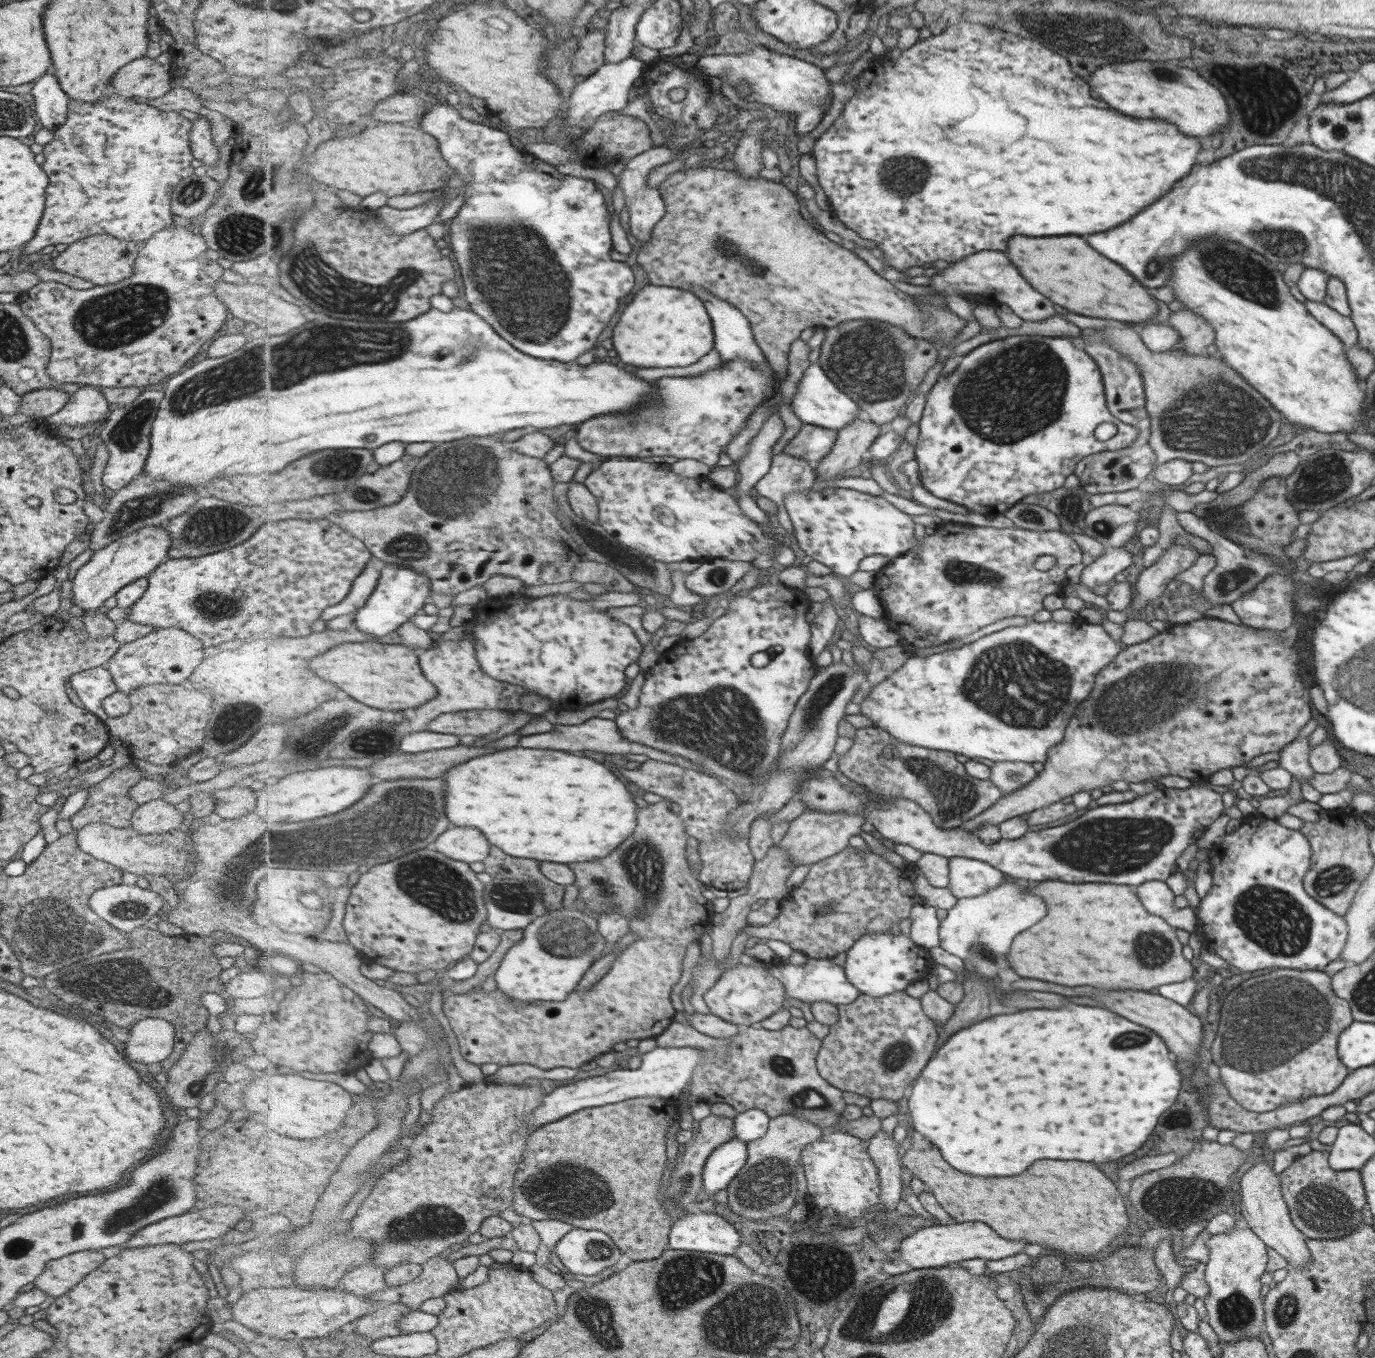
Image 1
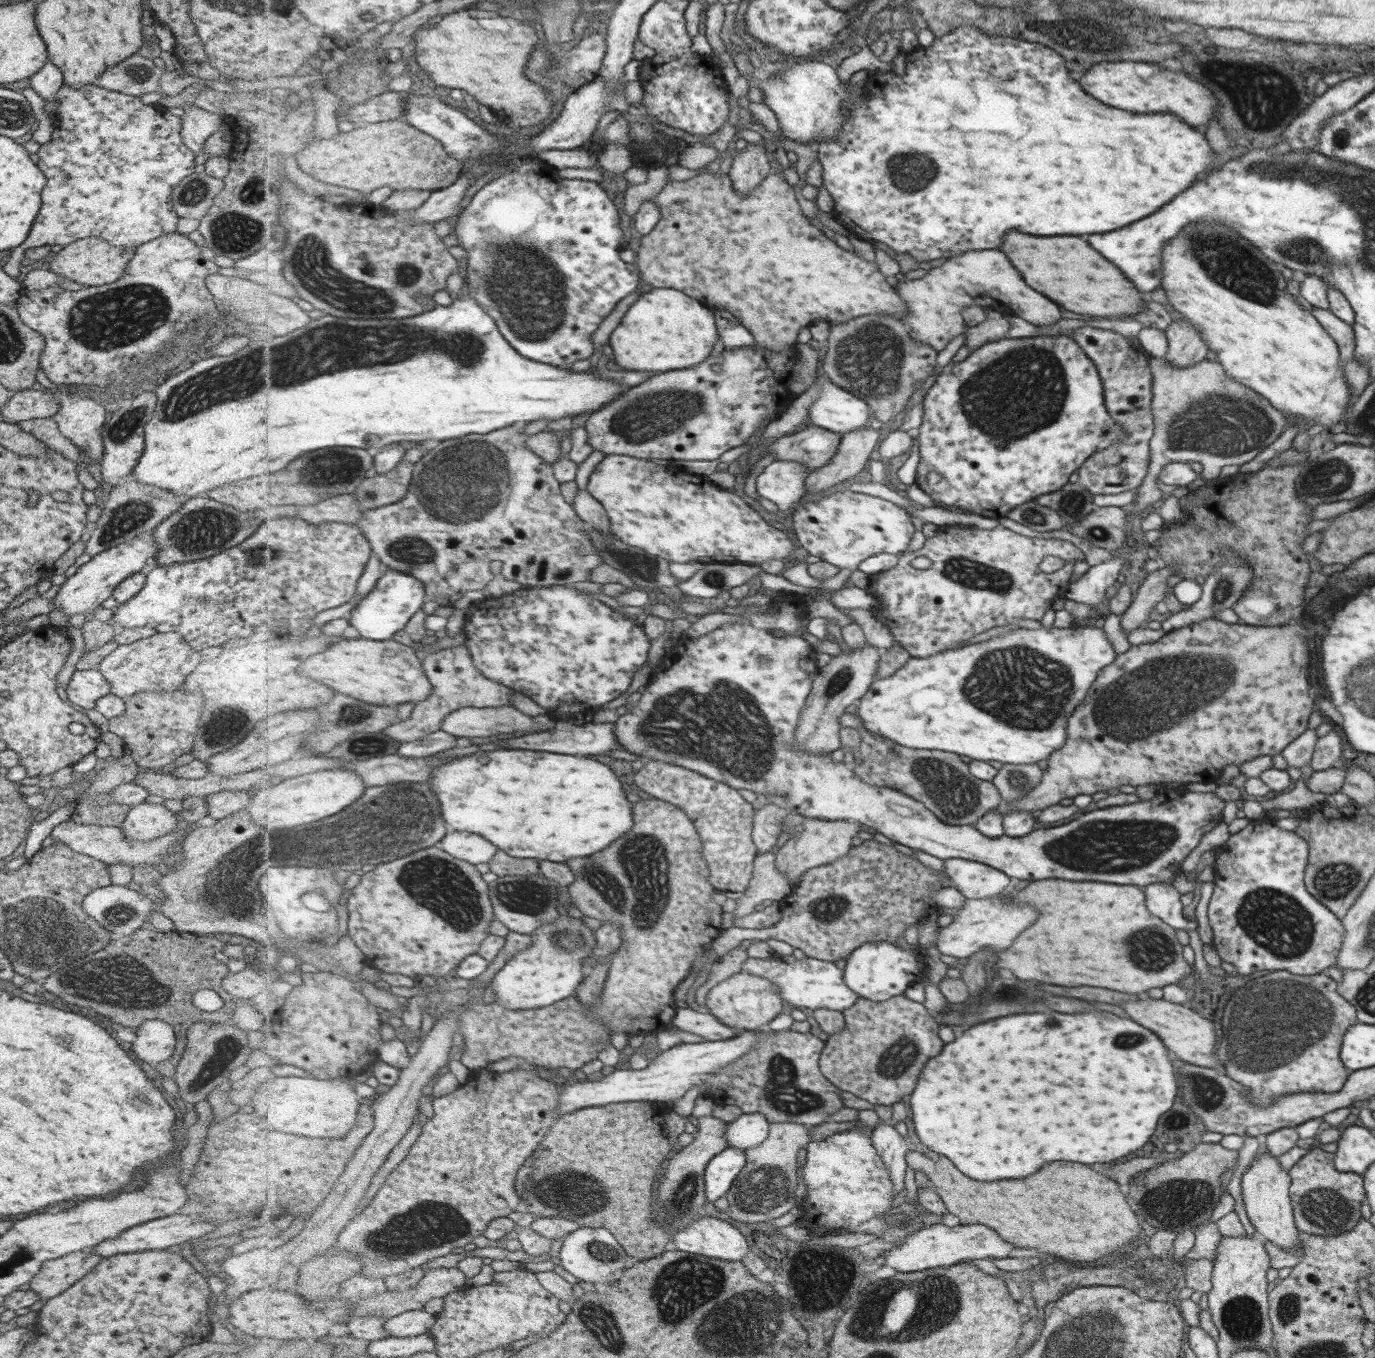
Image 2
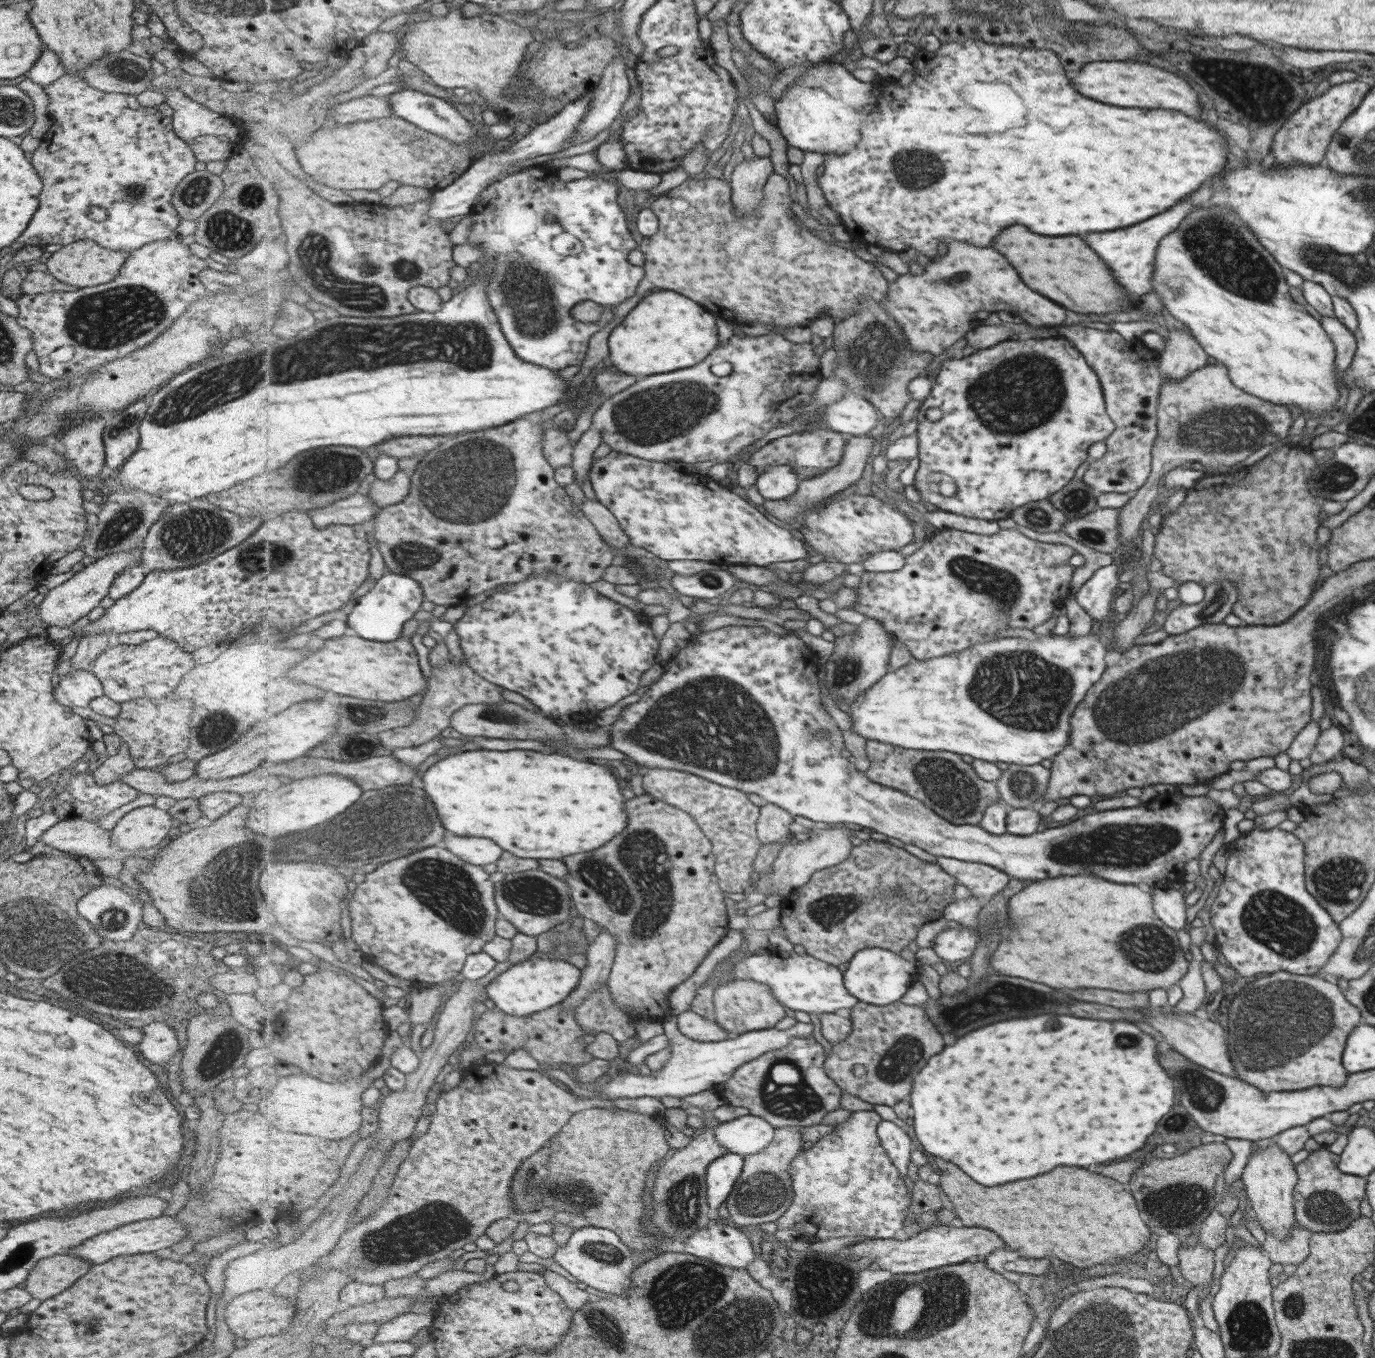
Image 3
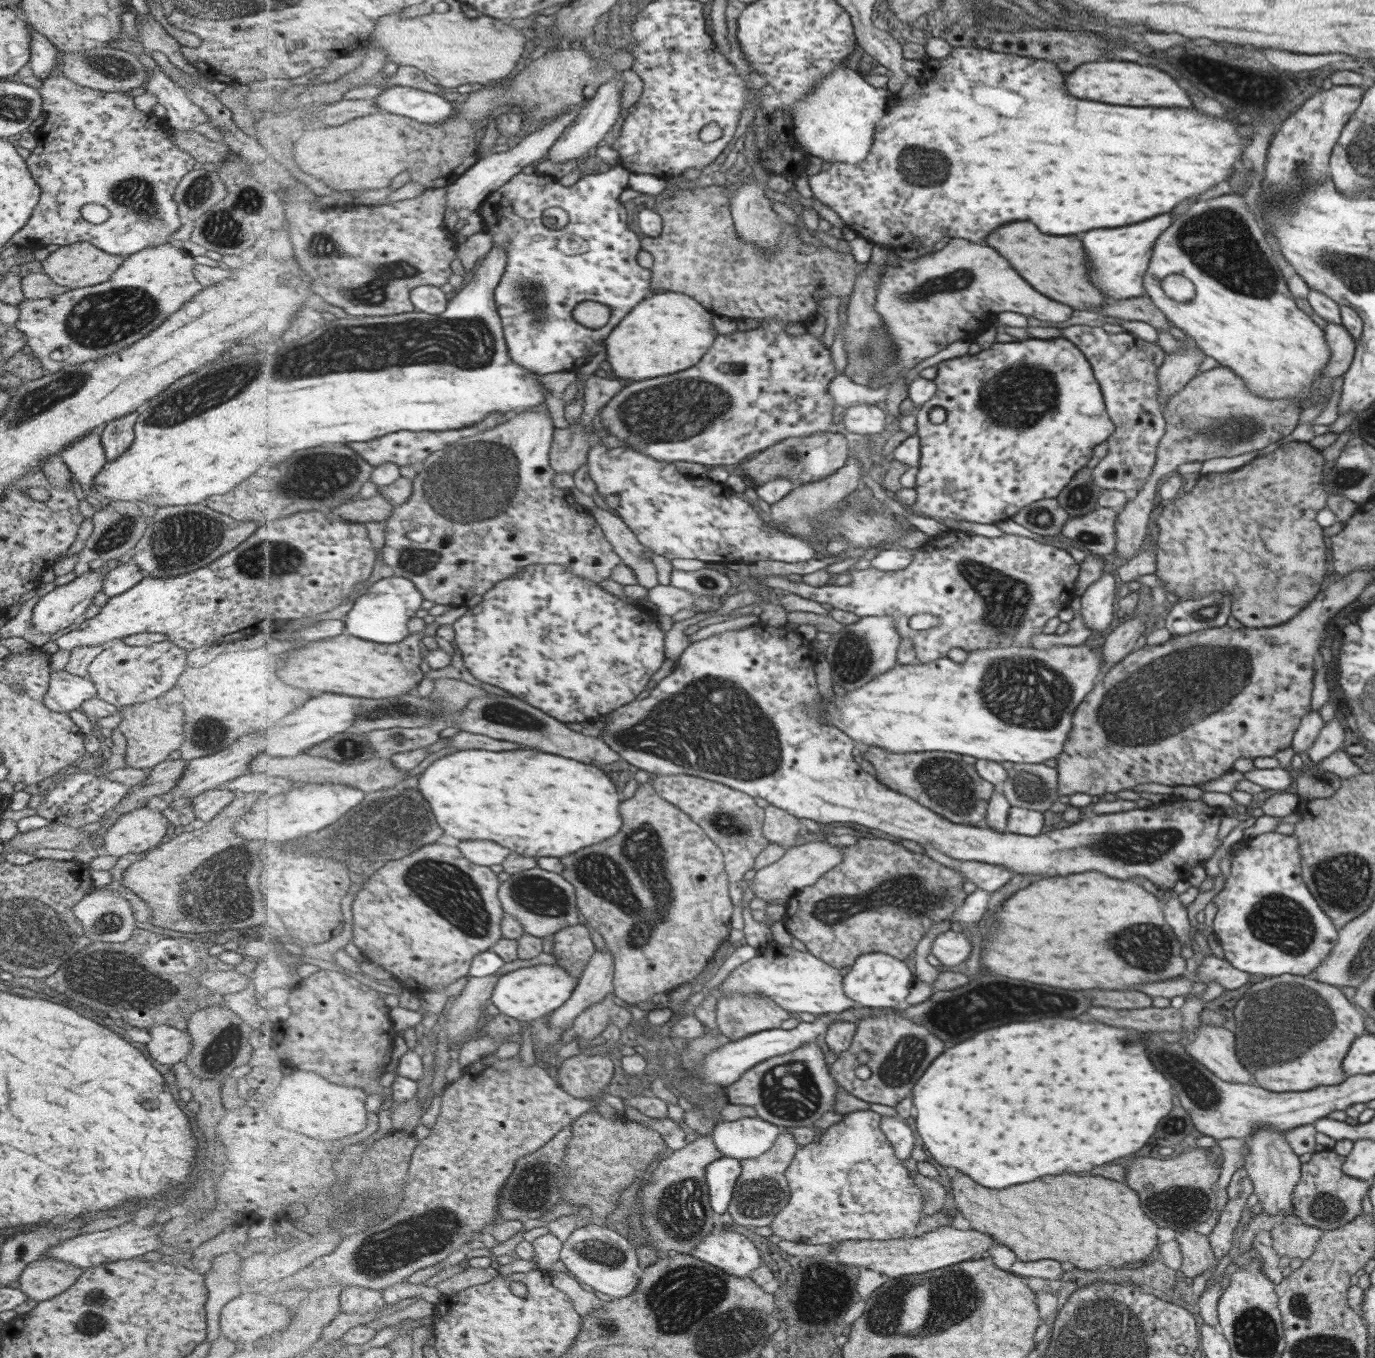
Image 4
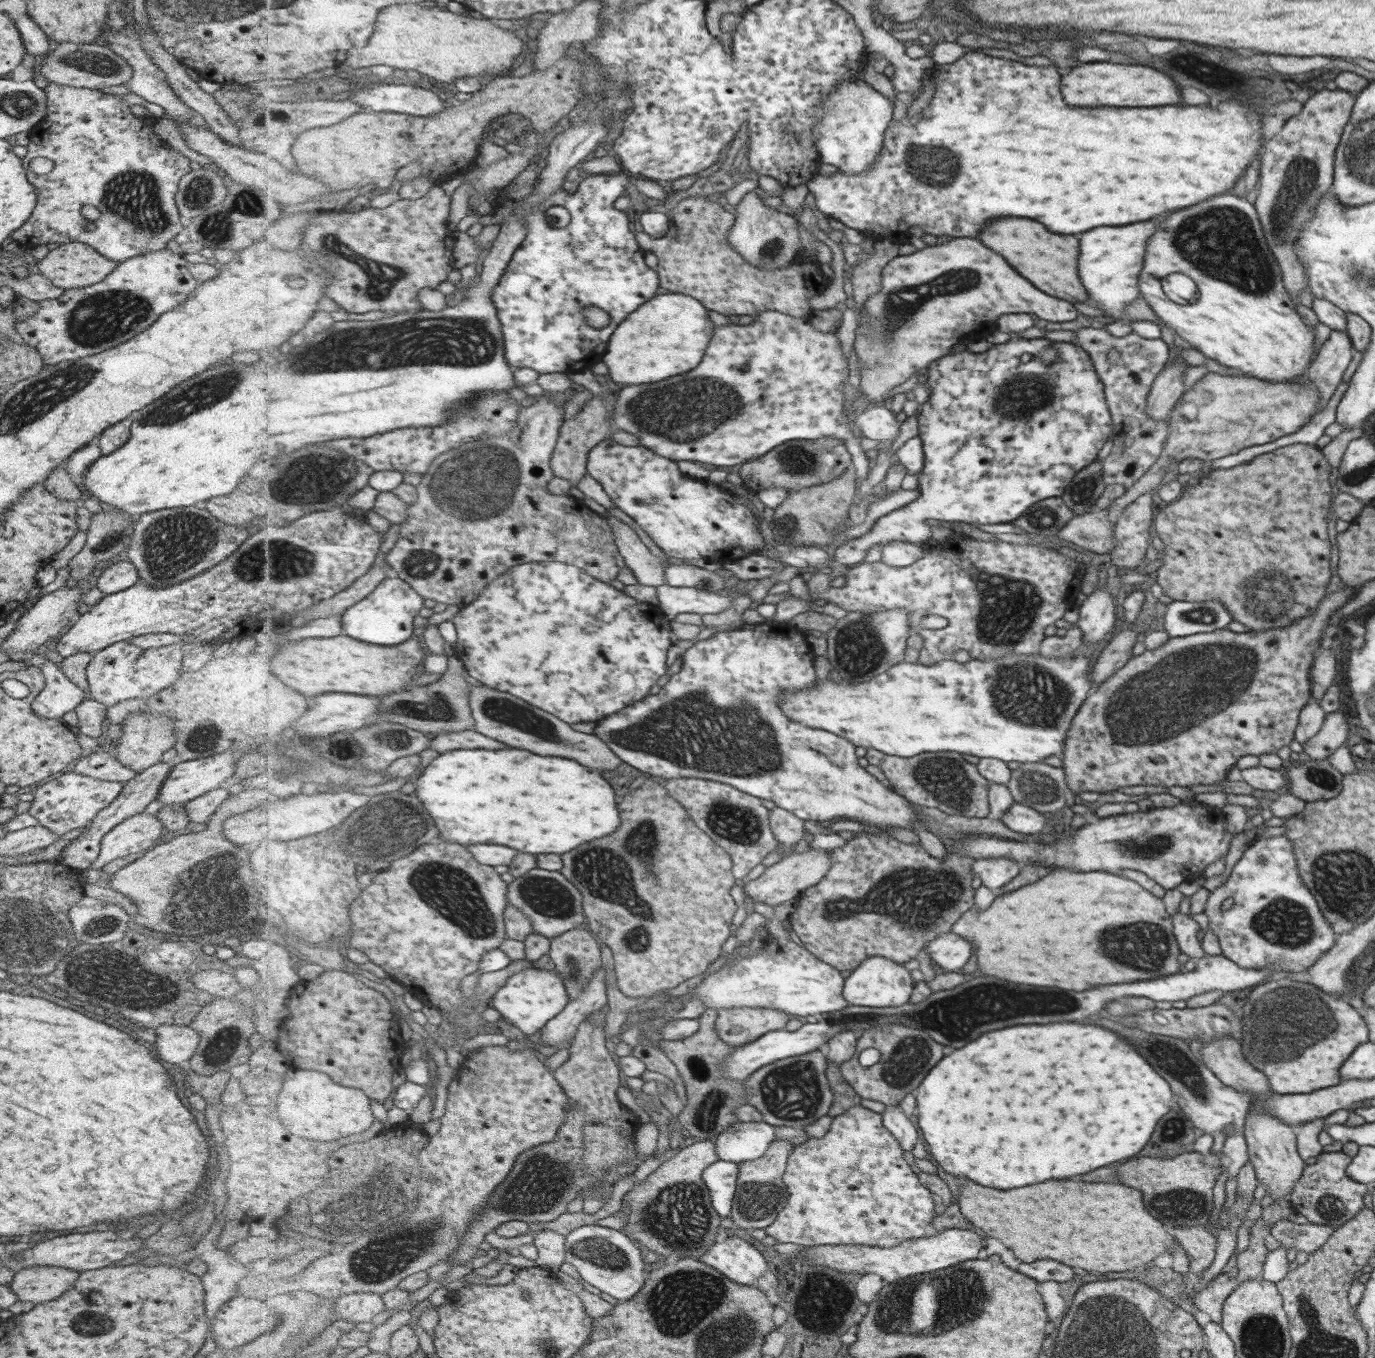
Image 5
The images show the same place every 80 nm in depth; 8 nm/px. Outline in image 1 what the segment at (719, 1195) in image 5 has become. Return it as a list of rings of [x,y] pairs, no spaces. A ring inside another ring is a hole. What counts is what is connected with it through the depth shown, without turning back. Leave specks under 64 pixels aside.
[[[734,1137],[713,1151],[707,1159],[703,1179],[704,1194],[713,1196],[733,1182],[748,1161],[748,1143]]]

